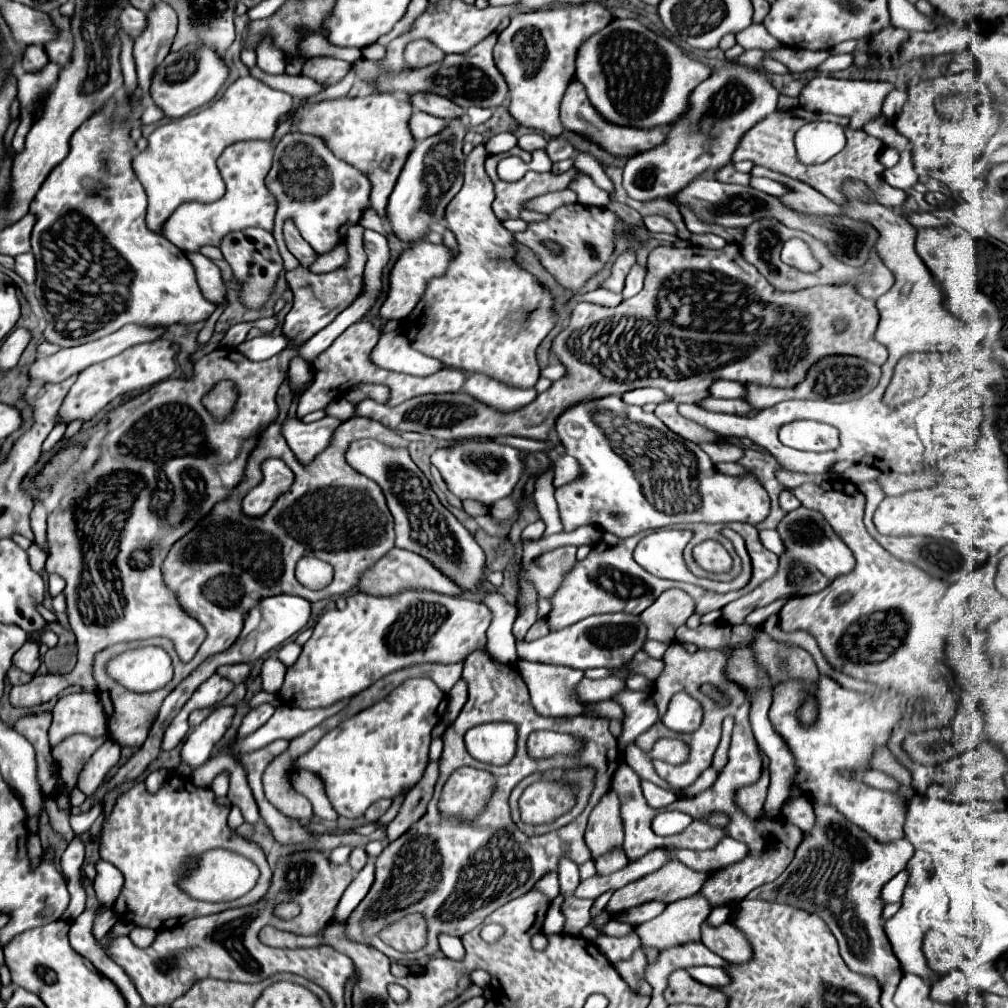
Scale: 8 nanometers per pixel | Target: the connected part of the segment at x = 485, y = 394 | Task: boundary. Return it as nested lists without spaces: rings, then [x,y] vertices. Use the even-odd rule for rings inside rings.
[[[473,373],[467,377],[467,383],[463,385],[463,391],[471,397],[483,401],[485,405],[495,407],[497,411],[515,411],[523,405],[531,403],[537,397],[537,391],[531,389],[519,389],[509,387],[497,379],[491,379],[481,373]]]

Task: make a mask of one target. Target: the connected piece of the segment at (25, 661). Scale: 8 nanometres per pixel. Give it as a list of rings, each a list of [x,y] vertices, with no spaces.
[[[27,641],[15,655],[13,655],[13,663],[25,671],[25,673],[37,673],[41,659],[39,659],[39,645],[35,641]]]

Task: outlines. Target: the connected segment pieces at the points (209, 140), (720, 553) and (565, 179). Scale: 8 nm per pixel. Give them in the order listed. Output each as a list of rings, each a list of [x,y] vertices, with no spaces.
[[[243,77],[229,85],[225,95],[209,107],[157,127],[149,137],[149,147],[133,159],[133,169],[149,197],[147,229],[161,235],[163,223],[187,201],[213,203],[221,199],[225,187],[215,161],[223,149],[237,143],[237,139],[271,139],[293,103],[291,95],[275,91],[253,77]]]
[[[711,543],[711,551],[703,551],[703,559],[695,559],[703,569],[707,571],[729,571],[731,569],[731,557],[723,549],[721,543]]]
[[[513,147],[511,151],[501,153],[501,155],[489,155],[487,161],[485,161],[485,171],[487,171],[487,175],[491,177],[491,181],[495,185],[493,209],[495,209],[495,215],[499,219],[519,219],[519,213],[523,211],[523,205],[527,201],[531,201],[531,199],[535,199],[543,193],[567,189],[573,175],[575,175],[575,169],[571,169],[563,175],[553,175],[553,173],[543,173],[541,175],[541,173],[535,173],[535,171],[527,171],[523,179],[507,183],[507,181],[501,181],[497,177],[497,163],[503,157],[509,157],[509,155],[517,155],[525,163],[531,161],[531,153],[523,151],[521,147]]]

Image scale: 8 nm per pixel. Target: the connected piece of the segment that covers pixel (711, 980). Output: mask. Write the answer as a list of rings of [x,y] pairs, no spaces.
[[[691,967],[687,969],[695,979],[701,979],[701,983],[711,985],[711,987],[725,987],[731,979],[727,975],[727,971],[723,971],[721,967]]]

